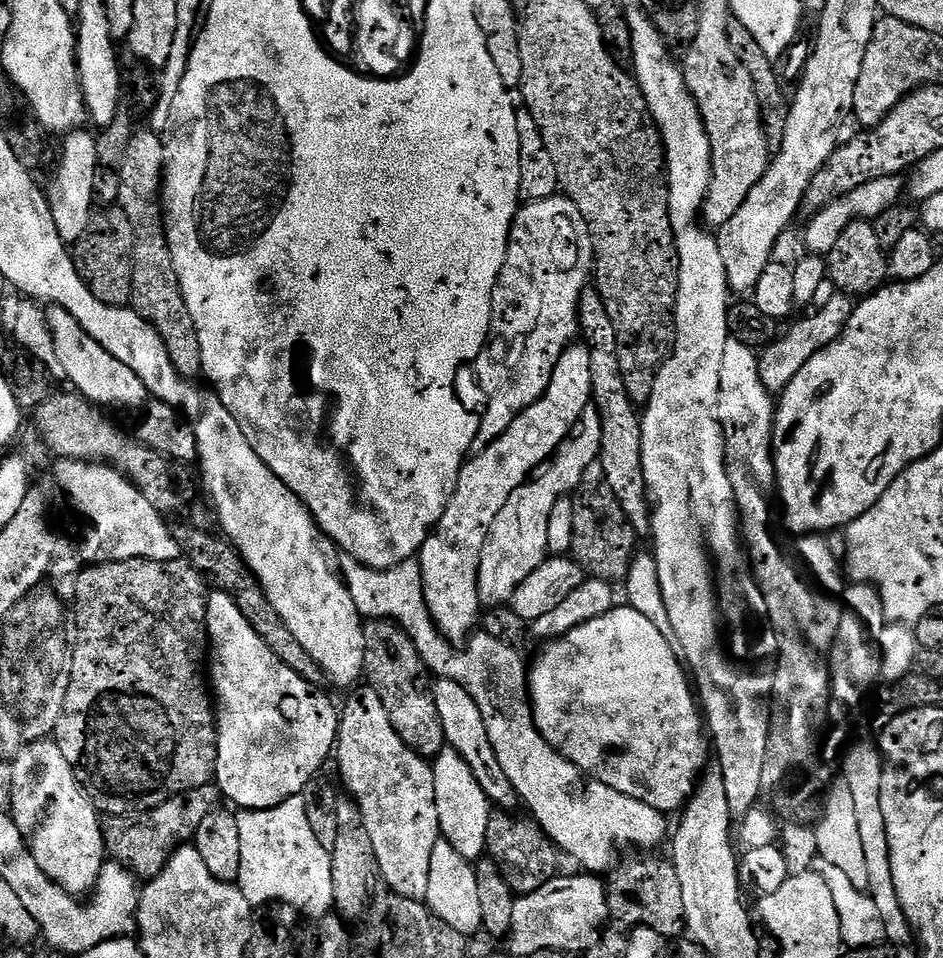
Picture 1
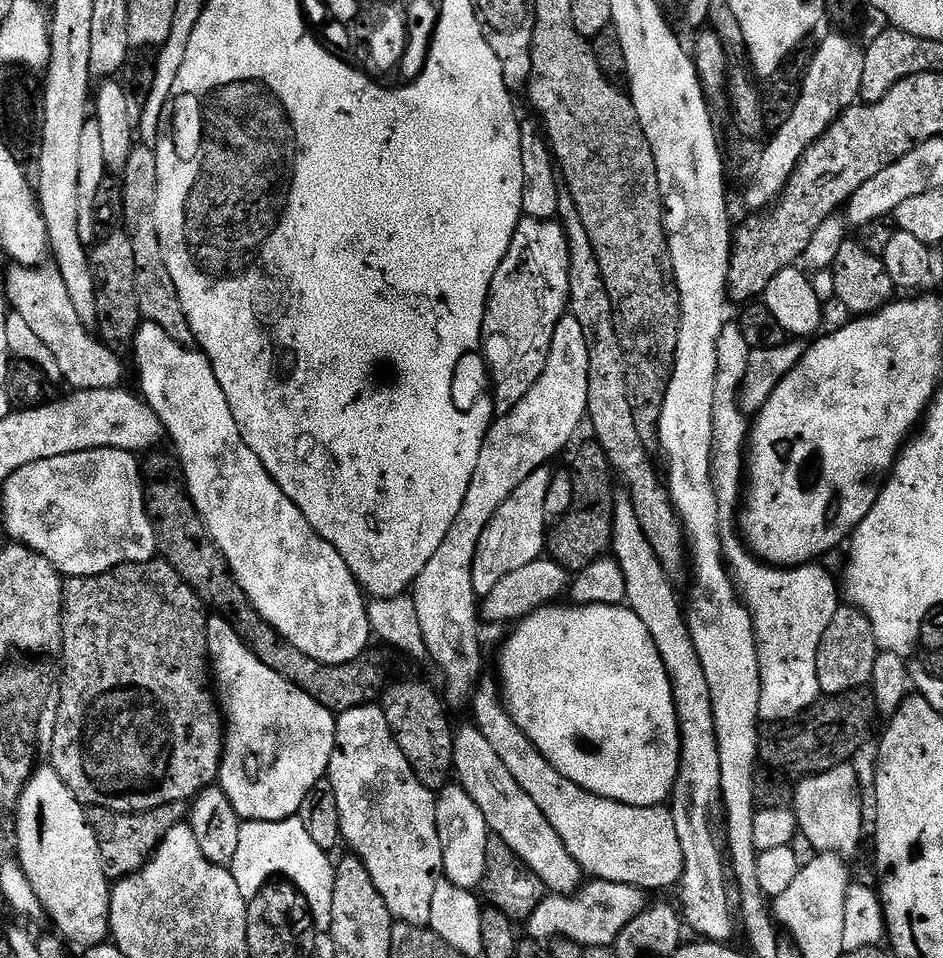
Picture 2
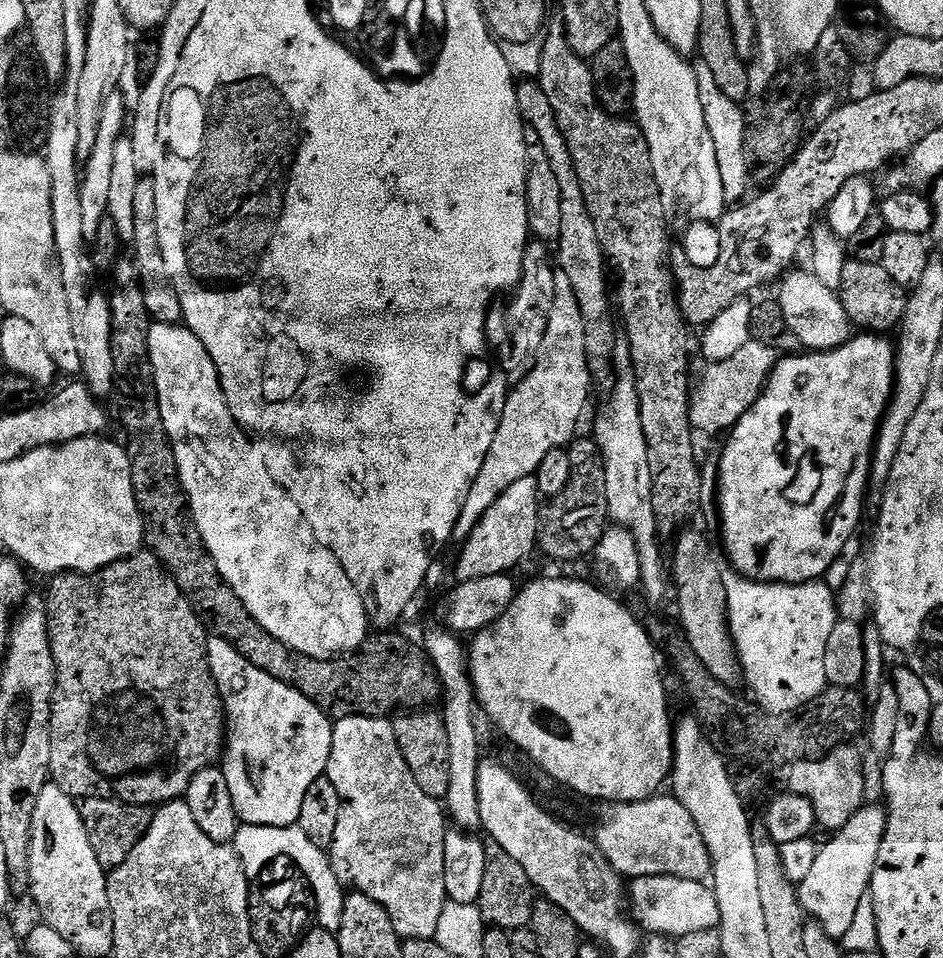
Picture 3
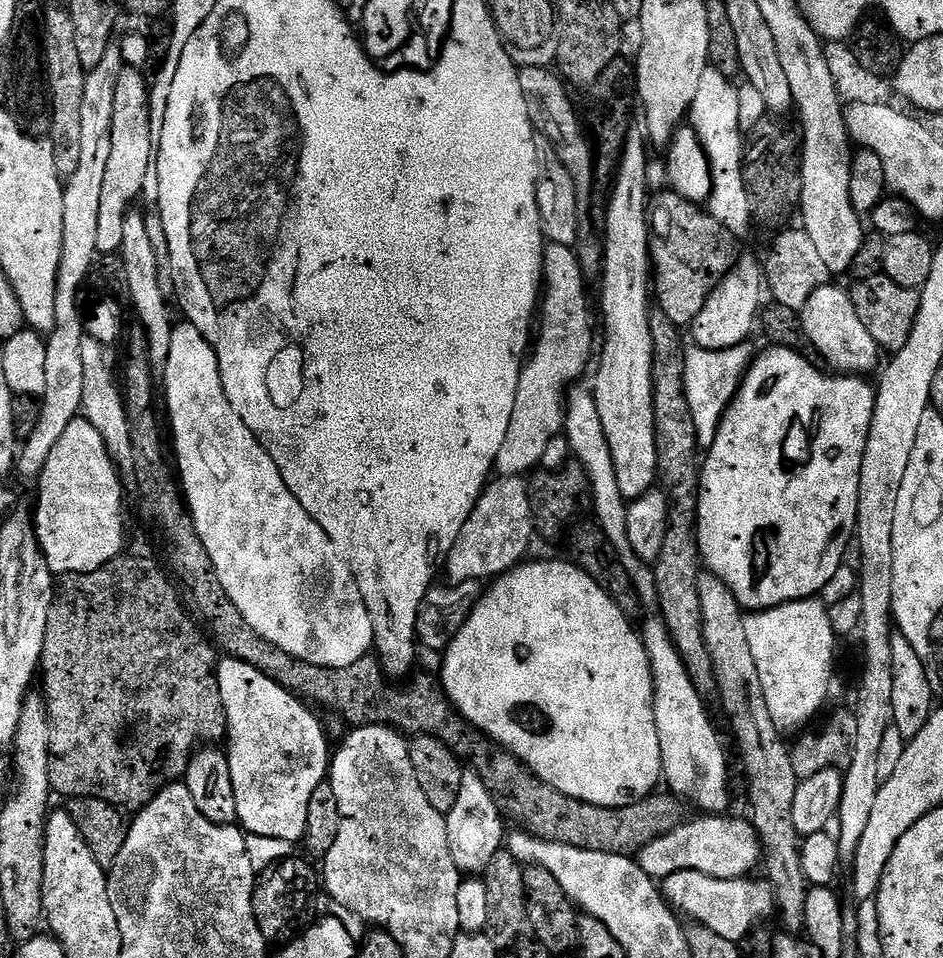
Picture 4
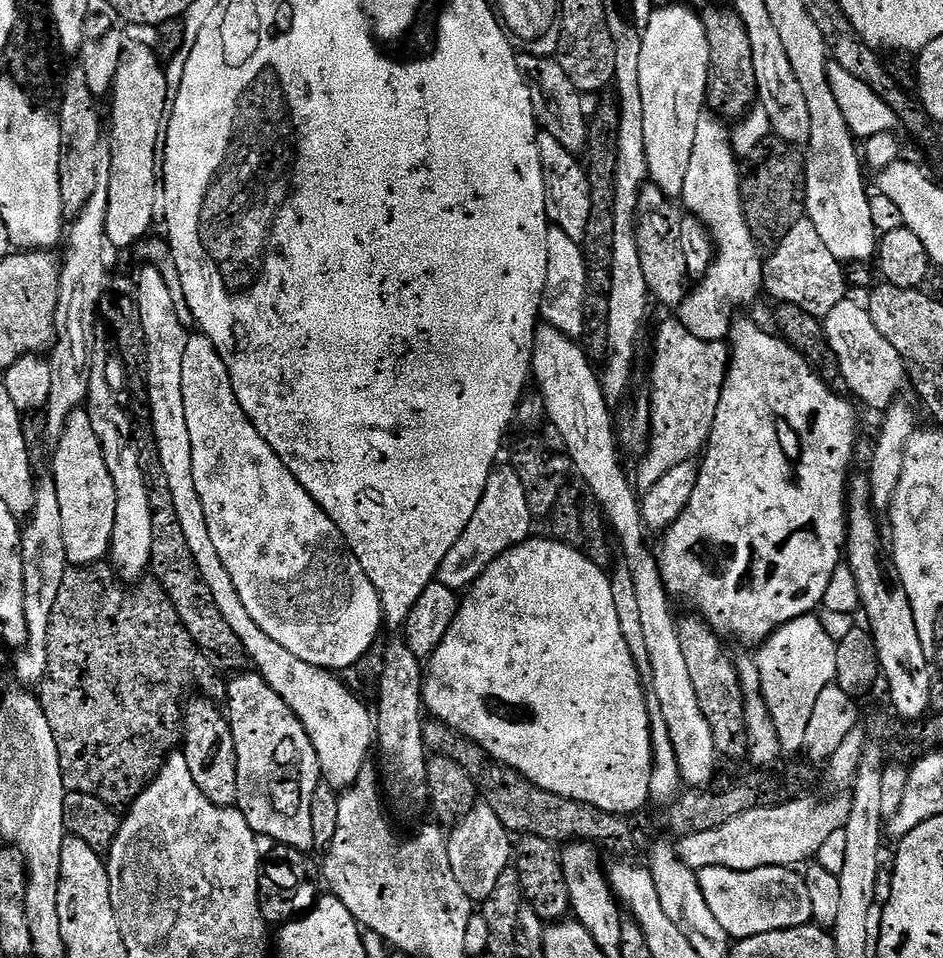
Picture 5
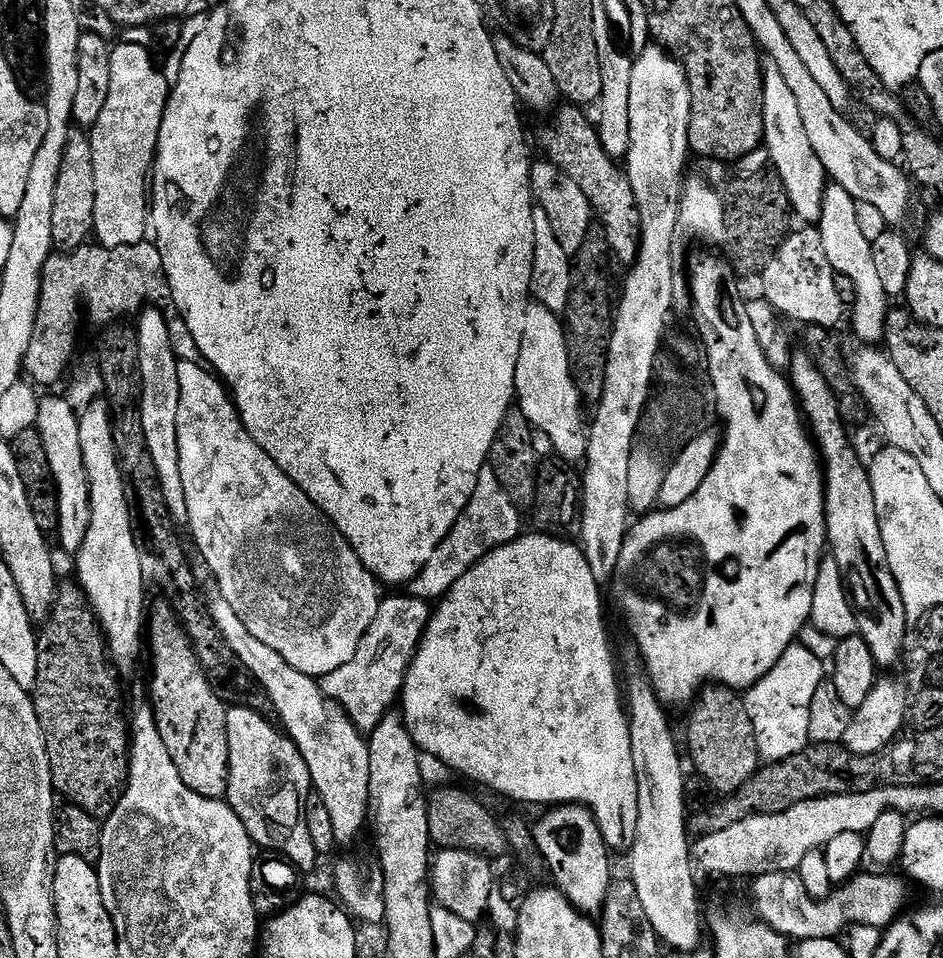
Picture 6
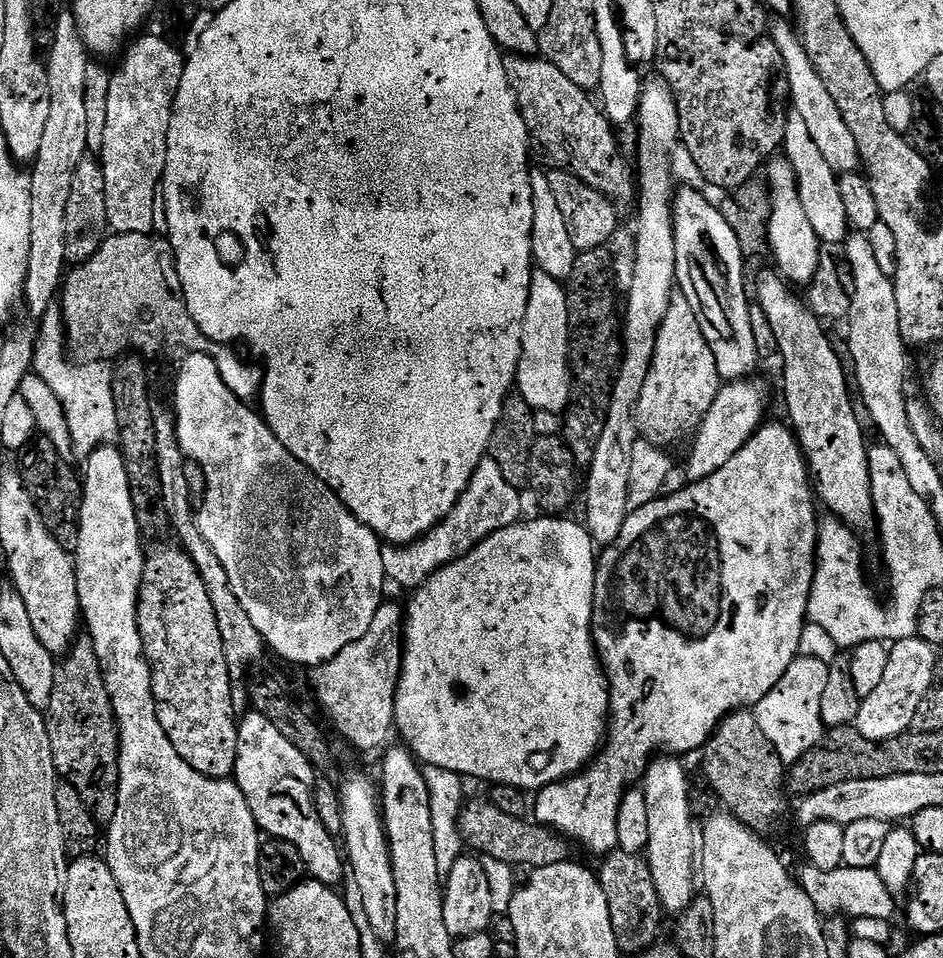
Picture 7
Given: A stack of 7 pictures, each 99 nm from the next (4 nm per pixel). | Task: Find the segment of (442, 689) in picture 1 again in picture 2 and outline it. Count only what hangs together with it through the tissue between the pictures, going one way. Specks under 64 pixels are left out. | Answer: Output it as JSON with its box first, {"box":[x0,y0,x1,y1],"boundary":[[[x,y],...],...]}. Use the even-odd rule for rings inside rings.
{"box":[452,722,582,893],"boundary":[[[468,722],[465,728],[455,729],[452,745],[455,775],[460,775],[459,783],[481,807],[491,831],[542,880],[549,893],[575,893],[582,884],[582,869],[579,862],[566,850],[554,826],[546,822],[542,810],[534,806],[534,798],[530,798],[530,794],[526,794],[526,790],[522,790],[522,786],[514,782],[502,758],[494,754],[494,746],[490,746],[486,734],[476,727],[475,723]]]}

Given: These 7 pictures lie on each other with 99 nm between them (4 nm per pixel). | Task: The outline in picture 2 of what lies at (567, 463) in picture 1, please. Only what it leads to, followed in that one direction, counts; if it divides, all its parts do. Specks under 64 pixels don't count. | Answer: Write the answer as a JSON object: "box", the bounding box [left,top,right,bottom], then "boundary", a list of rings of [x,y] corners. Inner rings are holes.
{"box":[472,466,554,594],"boundary":[[[545,466],[534,470],[526,485],[528,496],[520,492],[510,494],[510,498],[506,498],[503,506],[496,511],[495,518],[488,523],[472,567],[472,581],[477,593],[486,594],[504,576],[514,570],[522,570],[522,566],[530,566],[530,562],[545,555],[546,532],[540,528],[547,529],[550,524],[550,517],[546,512],[546,494],[554,475],[553,469],[550,469],[551,467]]]}

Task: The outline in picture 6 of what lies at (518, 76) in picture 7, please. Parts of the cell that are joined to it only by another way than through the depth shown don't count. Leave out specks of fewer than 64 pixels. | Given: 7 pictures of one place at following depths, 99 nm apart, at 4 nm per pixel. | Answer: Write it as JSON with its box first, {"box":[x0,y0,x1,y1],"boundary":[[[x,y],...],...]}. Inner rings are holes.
{"box":[544,107,640,262],"boundary":[[[561,107],[555,113],[556,121],[544,132],[544,148],[549,157],[561,168],[577,177],[591,193],[595,215],[604,223],[603,233],[607,236],[613,253],[625,256],[628,262],[635,261],[640,240],[640,209],[637,194],[630,182],[627,171],[612,161],[613,153],[603,148],[597,132],[597,125],[583,116],[581,109]],[[564,108],[564,109],[563,109]],[[561,111],[561,112],[560,112]],[[580,111],[580,112],[579,112]],[[560,112],[560,113],[559,113]]]}

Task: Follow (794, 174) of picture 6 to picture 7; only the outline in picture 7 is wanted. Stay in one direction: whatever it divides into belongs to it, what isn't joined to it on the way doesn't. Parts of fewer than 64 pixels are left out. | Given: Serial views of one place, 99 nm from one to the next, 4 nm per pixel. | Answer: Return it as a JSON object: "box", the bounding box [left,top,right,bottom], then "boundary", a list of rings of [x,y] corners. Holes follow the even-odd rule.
{"box":[783,111,850,245],"boundary":[[[789,111],[784,130],[783,155],[794,166],[794,174],[798,182],[798,198],[802,198],[802,211],[810,226],[814,226],[814,234],[821,245],[843,245],[850,235],[850,225],[846,218],[846,205],[842,202],[842,194],[838,190],[838,173],[830,168],[826,159],[818,150],[817,143],[810,138],[805,119],[796,111]]]}

